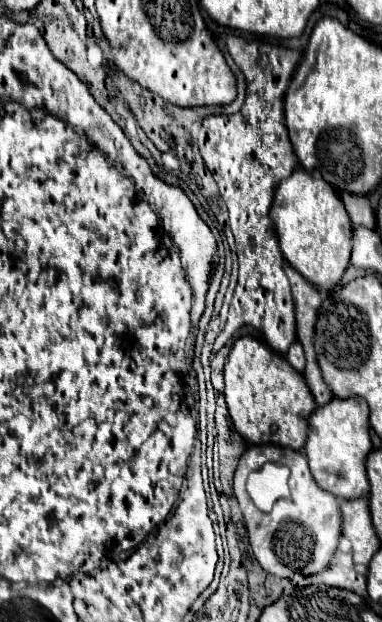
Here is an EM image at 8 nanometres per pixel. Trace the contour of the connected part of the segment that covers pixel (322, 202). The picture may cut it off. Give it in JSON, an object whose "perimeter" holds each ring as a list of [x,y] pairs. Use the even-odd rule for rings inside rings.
{"perimeter":[[[295,169],[291,177],[283,179],[275,191],[271,207],[279,247],[293,269],[297,269],[317,289],[331,291],[343,277],[349,265],[353,227],[337,191],[325,183],[319,171]]]}

